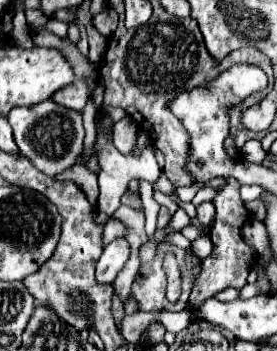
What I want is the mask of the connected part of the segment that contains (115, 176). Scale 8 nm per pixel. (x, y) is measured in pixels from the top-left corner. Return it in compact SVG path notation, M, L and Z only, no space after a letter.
M108 115L96 117L96 141L94 141L94 147L96 147L96 155L98 155L98 165L100 165L100 171L98 171L100 201L98 203L100 203L100 211L106 213L106 215L112 215L120 207L120 197L124 195L128 183L132 179L142 177L142 171L146 171L146 181L150 181L150 183L154 183L158 179L158 175L160 175L160 167L158 167L158 161L156 161L156 155L154 155L154 145L148 143L148 147L144 147L140 157L126 157L112 143L112 127L114 127L112 117L108 117Z

